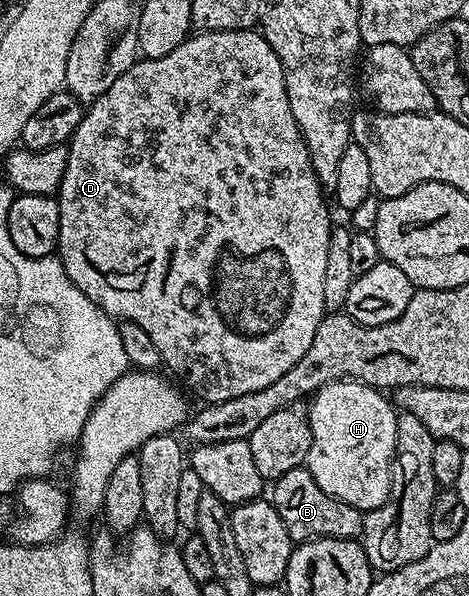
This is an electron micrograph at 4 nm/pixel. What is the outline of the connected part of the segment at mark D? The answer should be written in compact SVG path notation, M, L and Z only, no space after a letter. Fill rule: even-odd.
M258 29L250 30L230 30L229 32L195 32L190 36L184 37L183 42L179 43L173 51L161 59L151 59L144 57L117 77L108 90L96 98L96 100L86 107L81 124L71 134L71 141L66 143L67 163L65 164L65 176L59 185L57 201L59 203L59 244L57 255L68 274L69 280L73 282L94 304L99 305L111 319L122 320L137 324L137 328L145 331L145 336L153 340L157 352L161 352L163 357L162 365L168 366L189 389L195 394L203 397L204 403L224 402L233 400L237 396L245 396L245 392L258 392L261 388L269 388L273 380L285 376L301 356L309 349L309 344L313 344L313 336L317 336L317 328L325 316L325 263L329 257L329 236L333 229L331 214L327 211L325 191L322 184L317 180L313 172L313 164L309 160L307 146L303 138L299 135L299 126L293 120L293 112L289 108L287 99L287 85L283 83L283 70L277 60L277 52L269 48L269 44L263 38Z

